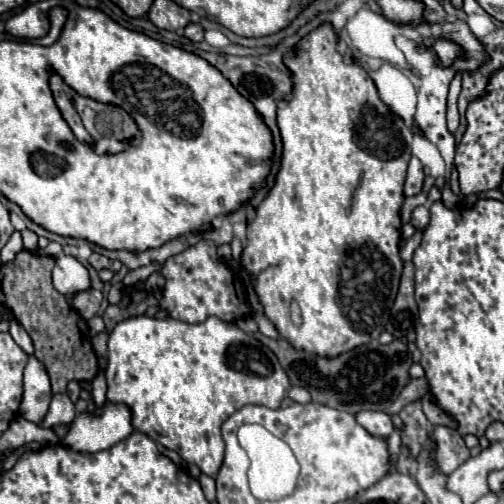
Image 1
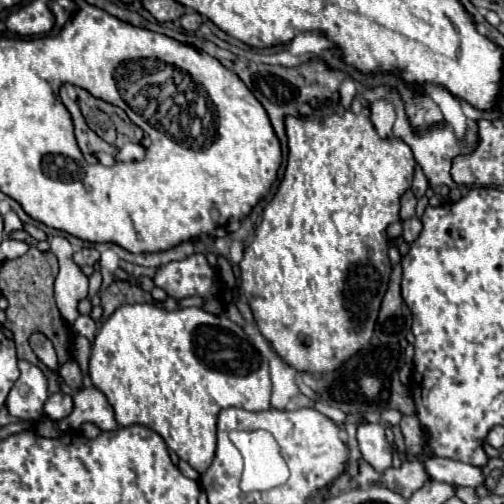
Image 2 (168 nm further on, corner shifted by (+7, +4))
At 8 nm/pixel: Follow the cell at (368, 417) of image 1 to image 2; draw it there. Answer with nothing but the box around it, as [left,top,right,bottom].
[357,423,391,471]

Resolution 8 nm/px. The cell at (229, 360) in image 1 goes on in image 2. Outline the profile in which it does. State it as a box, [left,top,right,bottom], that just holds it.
[89,303,271,473]

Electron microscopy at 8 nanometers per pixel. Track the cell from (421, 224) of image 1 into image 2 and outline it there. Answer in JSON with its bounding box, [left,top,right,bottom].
[403,217,423,243]

